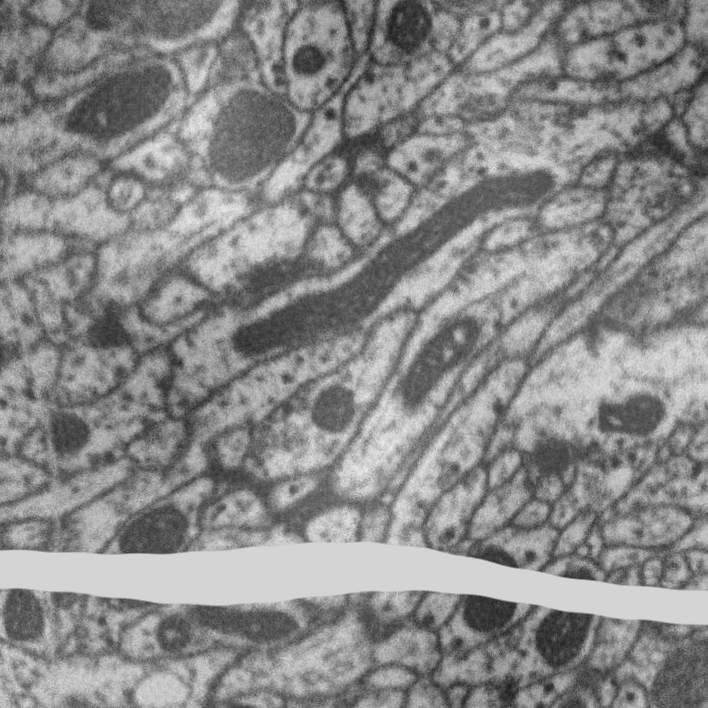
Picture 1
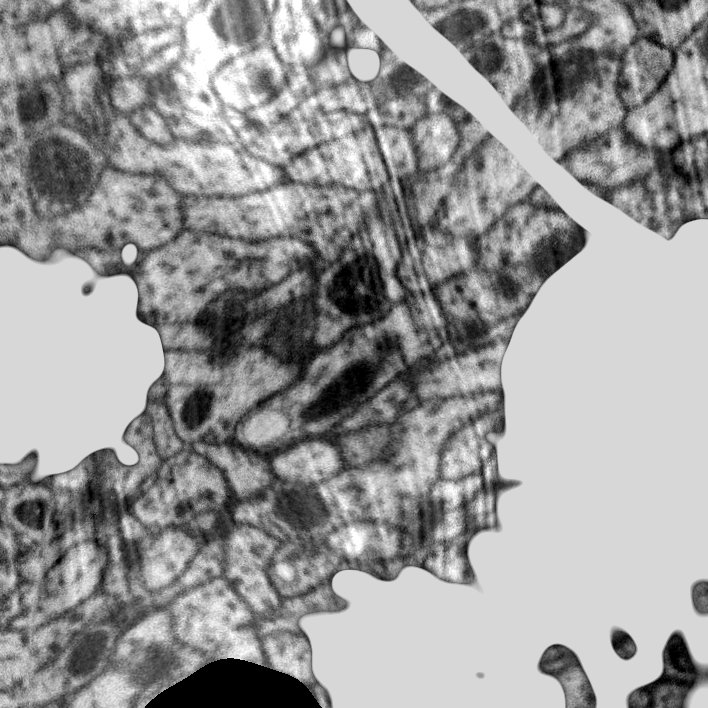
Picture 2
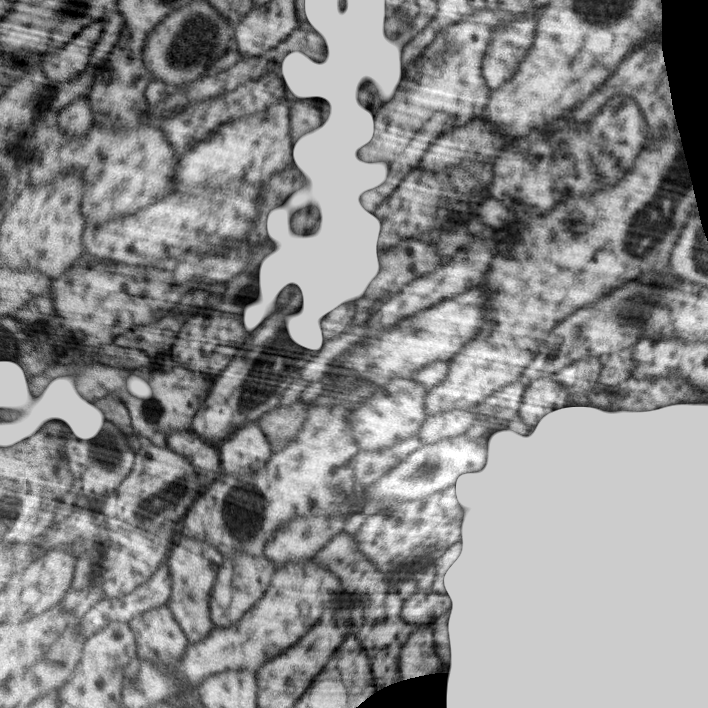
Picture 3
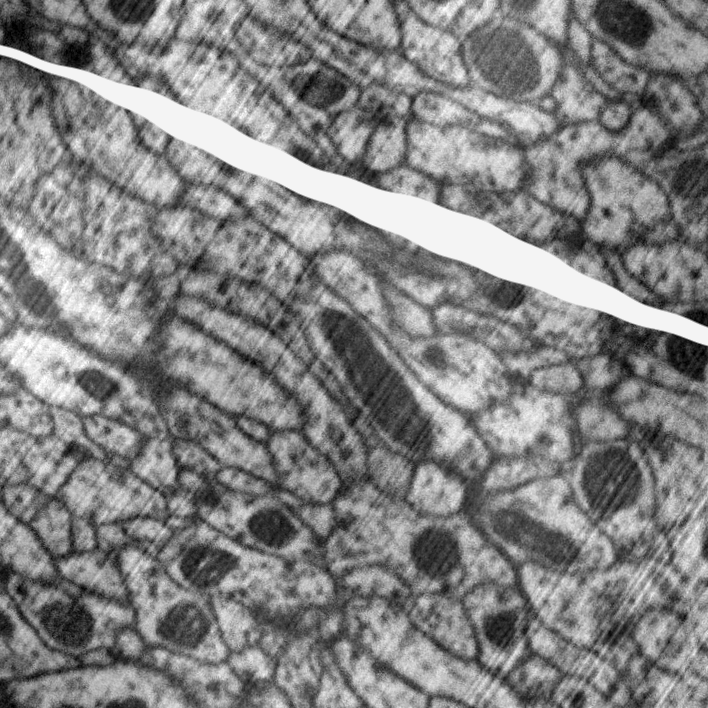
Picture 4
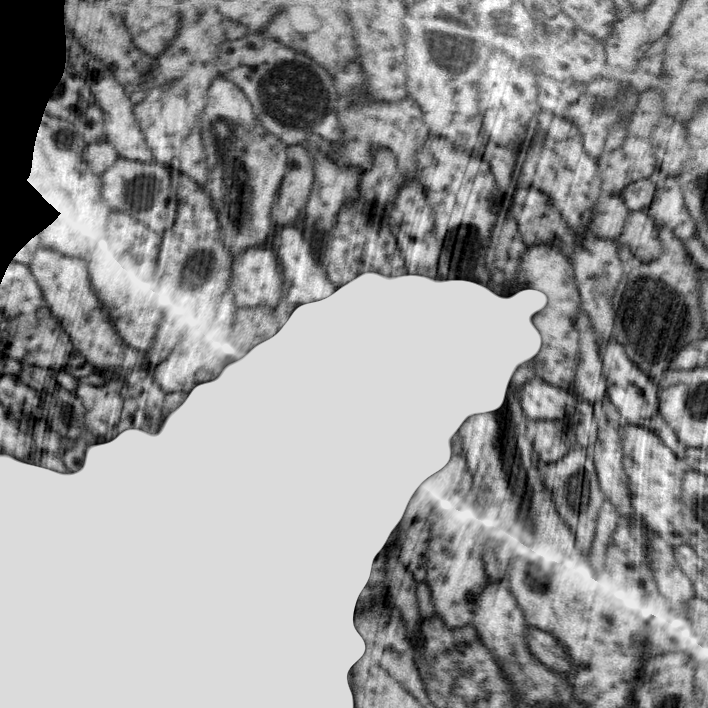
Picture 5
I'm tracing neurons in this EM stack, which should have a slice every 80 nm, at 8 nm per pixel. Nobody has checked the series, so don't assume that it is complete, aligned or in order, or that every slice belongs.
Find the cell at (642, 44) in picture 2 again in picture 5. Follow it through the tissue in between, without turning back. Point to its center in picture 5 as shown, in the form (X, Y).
(549, 654)

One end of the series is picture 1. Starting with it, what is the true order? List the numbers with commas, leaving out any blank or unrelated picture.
1, 5, 4, 3, 2

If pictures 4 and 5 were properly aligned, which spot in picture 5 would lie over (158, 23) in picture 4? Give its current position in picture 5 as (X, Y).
(649, 679)

